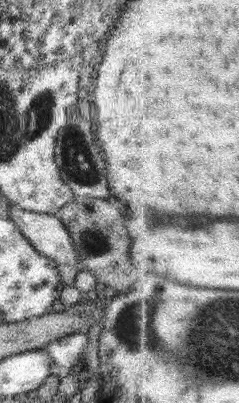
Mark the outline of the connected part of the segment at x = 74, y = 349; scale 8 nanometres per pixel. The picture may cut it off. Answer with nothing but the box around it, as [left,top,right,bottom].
[43,332,88,369]

